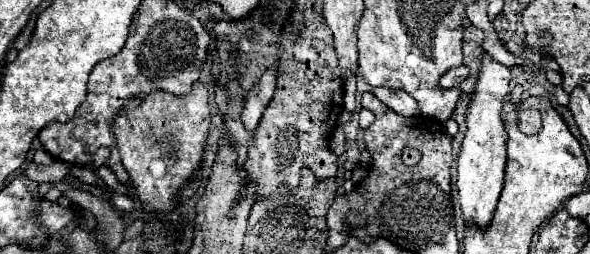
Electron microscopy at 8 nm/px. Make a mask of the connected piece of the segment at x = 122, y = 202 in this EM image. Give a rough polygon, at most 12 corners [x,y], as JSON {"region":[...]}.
{"region":[[112,193],[112,205],[124,215],[134,209],[128,195]]}

